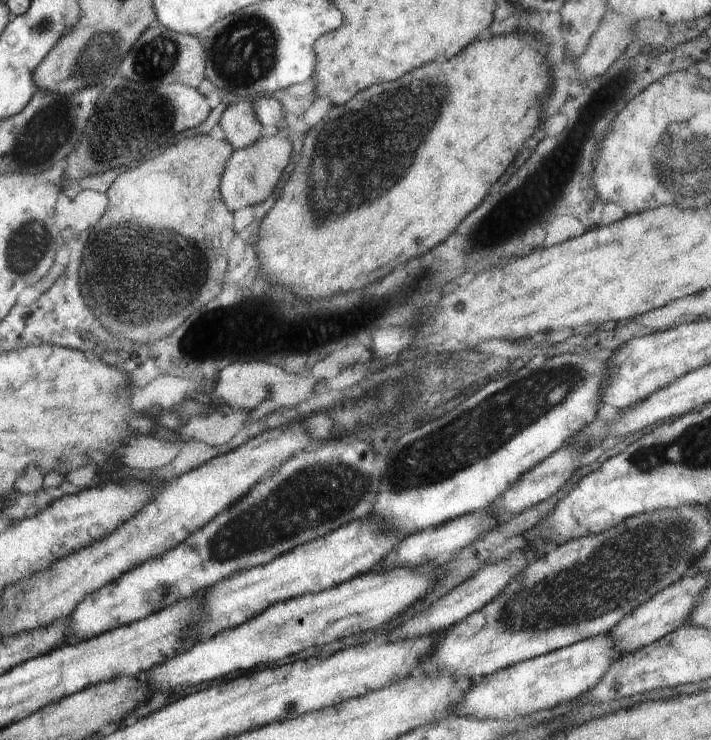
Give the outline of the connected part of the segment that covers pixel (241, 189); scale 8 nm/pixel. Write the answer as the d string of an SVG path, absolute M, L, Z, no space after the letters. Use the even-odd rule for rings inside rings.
M284 133L271 137L260 137L246 148L236 149L225 164L221 176L220 190L224 204L236 212L244 206L255 206L263 203L272 194L278 180L284 174L292 154L292 143Z

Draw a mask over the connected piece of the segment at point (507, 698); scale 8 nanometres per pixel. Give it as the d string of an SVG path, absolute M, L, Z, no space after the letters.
M608 635L586 639L548 654L537 656L502 668L493 674L480 676L471 683L462 702L454 706L454 715L473 719L514 720L530 716L540 710L564 706L582 694L590 692L608 672L614 660L624 656L617 642Z

